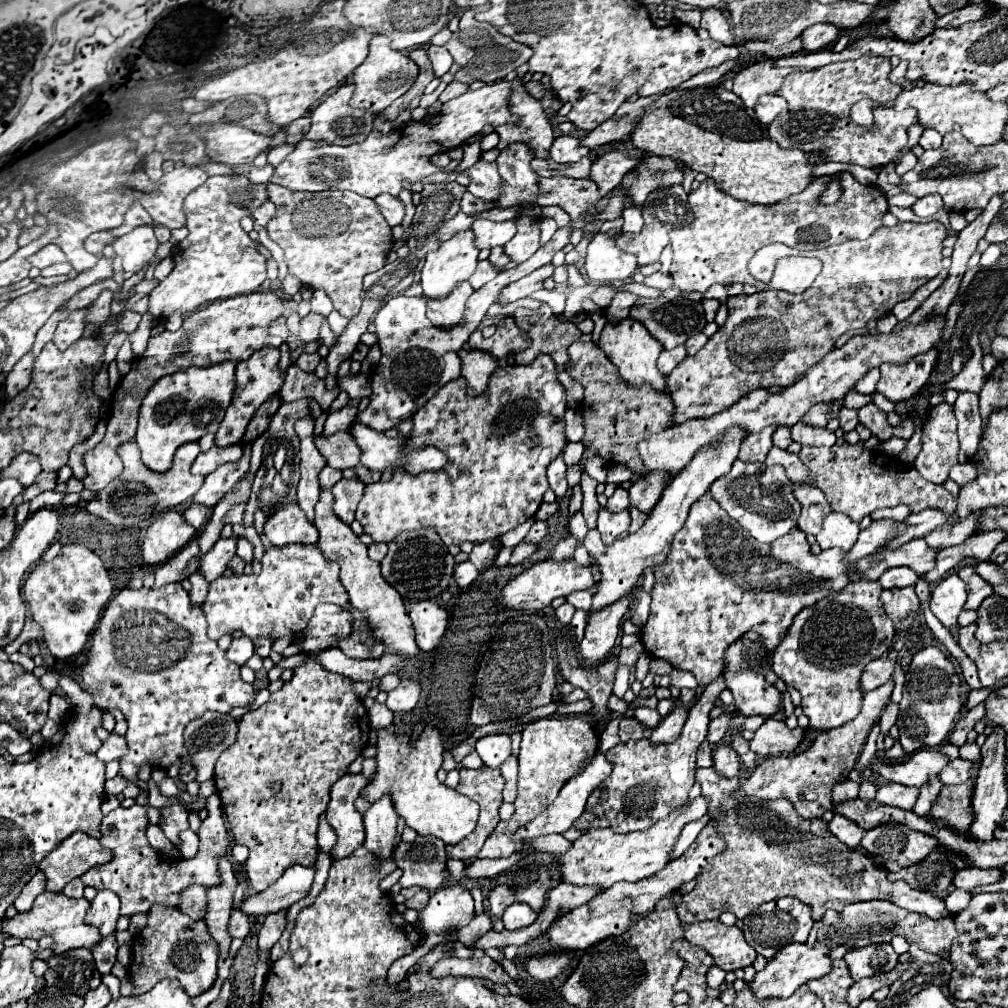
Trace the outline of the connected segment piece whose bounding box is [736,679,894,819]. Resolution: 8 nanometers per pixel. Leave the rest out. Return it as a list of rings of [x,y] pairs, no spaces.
[[[894,679],[886,681],[884,685],[872,691],[866,691],[862,695],[860,713],[852,721],[840,727],[818,733],[806,751],[798,755],[778,755],[778,757],[764,759],[764,763],[760,763],[754,769],[754,773],[736,791],[736,797],[756,797],[764,801],[788,799],[794,805],[796,813],[800,813],[800,817],[804,819],[822,817],[826,811],[832,809],[832,785],[836,785],[836,781],[848,779],[848,773],[854,769],[864,749],[870,729],[876,725],[886,703],[890,701],[892,689],[894,689]]]

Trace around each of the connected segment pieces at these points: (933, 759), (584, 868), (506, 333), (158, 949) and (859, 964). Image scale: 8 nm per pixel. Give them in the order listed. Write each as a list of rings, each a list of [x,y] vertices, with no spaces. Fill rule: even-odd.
[[[920,749],[920,753],[912,753],[912,757],[906,757],[906,759],[896,761],[896,763],[874,761],[874,763],[870,763],[870,769],[874,773],[882,775],[890,783],[900,783],[900,785],[906,785],[906,787],[924,787],[924,785],[928,785],[928,781],[932,777],[940,775],[940,771],[948,765],[948,761],[950,759],[944,753],[940,753],[938,749]]]
[[[698,795],[696,799],[686,799],[680,807],[672,809],[672,813],[666,819],[656,821],[656,825],[644,831],[620,835],[612,833],[612,829],[594,829],[592,833],[584,833],[580,839],[574,841],[572,849],[560,857],[560,879],[566,883],[600,885],[602,889],[608,889],[616,881],[640,881],[644,877],[652,877],[672,861],[670,855],[684,825],[706,815],[708,805],[708,797]]]
[[[494,315],[486,317],[480,323],[480,327],[470,335],[468,343],[472,345],[472,349],[482,349],[492,353],[496,359],[504,359],[508,353],[518,353],[526,347],[526,345],[514,345],[518,337],[524,337],[524,333],[520,331],[512,315]],[[486,325],[496,325],[496,333],[488,339],[482,335],[482,329]]]
[[[154,903],[148,911],[146,927],[136,933],[132,941],[132,963],[130,963],[130,977],[134,981],[134,995],[146,993],[164,977],[180,979],[184,991],[190,997],[196,997],[208,991],[216,981],[216,961],[218,961],[218,943],[212,939],[206,921],[202,923],[190,919],[186,913],[178,908],[158,907]]]
[[[884,943],[884,945],[868,945],[852,949],[844,955],[844,959],[848,963],[852,979],[860,981],[864,977],[892,971],[898,963],[898,953],[892,949],[890,943]]]

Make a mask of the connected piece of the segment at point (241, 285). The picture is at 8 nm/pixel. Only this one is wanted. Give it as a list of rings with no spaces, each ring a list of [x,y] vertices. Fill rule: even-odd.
[[[208,177],[208,181],[204,185],[200,185],[196,191],[192,191],[186,197],[184,211],[188,217],[186,227],[188,227],[190,235],[182,243],[190,243],[190,245],[174,247],[172,259],[176,263],[174,263],[172,273],[164,281],[160,281],[158,287],[154,287],[150,293],[150,313],[158,321],[168,319],[174,311],[188,315],[202,305],[208,305],[208,303],[214,303],[220,299],[228,299],[228,297],[236,297],[236,295],[248,295],[266,281],[266,257],[252,247],[252,239],[240,227],[240,219],[250,215],[266,199],[264,187],[266,185],[252,185],[246,177]]]

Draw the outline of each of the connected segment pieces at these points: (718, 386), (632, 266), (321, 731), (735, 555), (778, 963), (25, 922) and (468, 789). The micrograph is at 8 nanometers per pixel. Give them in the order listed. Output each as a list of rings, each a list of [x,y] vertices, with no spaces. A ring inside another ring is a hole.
[[[940,221],[900,223],[896,227],[878,229],[866,241],[848,241],[826,249],[816,249],[810,255],[822,261],[822,271],[814,285],[802,295],[784,291],[762,291],[754,295],[736,295],[728,299],[728,321],[716,335],[694,355],[686,357],[668,377],[668,391],[676,407],[674,423],[684,423],[696,417],[712,417],[728,405],[734,405],[752,389],[768,389],[772,385],[794,385],[804,373],[816,365],[826,353],[836,347],[836,339],[850,329],[862,329],[870,319],[880,319],[892,313],[894,305],[906,301],[914,291],[942,271],[942,241],[946,227]]]
[[[620,231],[596,233],[596,237],[588,245],[588,255],[584,263],[586,277],[598,283],[624,283],[636,271],[636,257],[624,253],[614,245],[614,235]]]
[[[306,661],[296,667],[294,677],[284,683],[282,689],[272,693],[268,703],[242,715],[236,743],[218,757],[214,783],[234,841],[250,849],[244,865],[254,891],[270,887],[284,869],[294,863],[304,867],[312,867],[316,863],[316,827],[320,813],[330,801],[330,787],[346,775],[348,765],[362,753],[366,743],[368,711],[354,695],[352,681],[340,673],[326,671],[316,661]],[[274,781],[280,781],[280,791],[272,791],[270,785]]]
[[[710,491],[690,507],[684,529],[676,533],[672,545],[668,561],[652,567],[656,581],[650,591],[650,617],[642,627],[642,645],[676,669],[690,671],[702,687],[722,673],[724,649],[742,633],[758,631],[772,651],[804,607],[858,579],[878,581],[886,569],[898,565],[906,565],[918,575],[926,573],[934,567],[936,555],[936,549],[928,547],[924,539],[912,539],[898,549],[846,563],[842,549],[812,555],[810,543],[798,527],[772,545],[762,545],[716,505]]]
[[[816,941],[812,947],[808,943],[790,943],[780,949],[780,953],[768,961],[768,965],[754,975],[750,989],[756,993],[756,997],[790,997],[800,985],[804,985],[808,979],[818,979],[830,973],[832,969],[832,957],[830,957],[830,945],[828,941]]]
[[[44,891],[34,901],[34,907],[30,913],[18,913],[14,919],[4,921],[4,933],[20,937],[20,939],[26,939],[26,937],[40,939],[44,935],[50,935],[50,937],[54,937],[54,953],[64,953],[64,951],[82,949],[82,947],[92,951],[102,941],[102,937],[100,937],[100,933],[96,933],[96,929],[92,929],[92,925],[88,925],[84,921],[84,917],[88,913],[88,905],[90,905],[90,901],[86,897],[70,899],[64,893]]]
[[[466,767],[460,769],[460,783],[456,789],[460,789],[462,795],[470,797],[480,805],[480,819],[476,829],[464,841],[460,841],[460,845],[452,847],[448,845],[448,857],[468,859],[478,855],[484,841],[500,821],[498,807],[502,803],[502,787],[504,779],[498,773],[498,769],[488,769],[488,767],[484,767],[482,771],[472,771]]]

